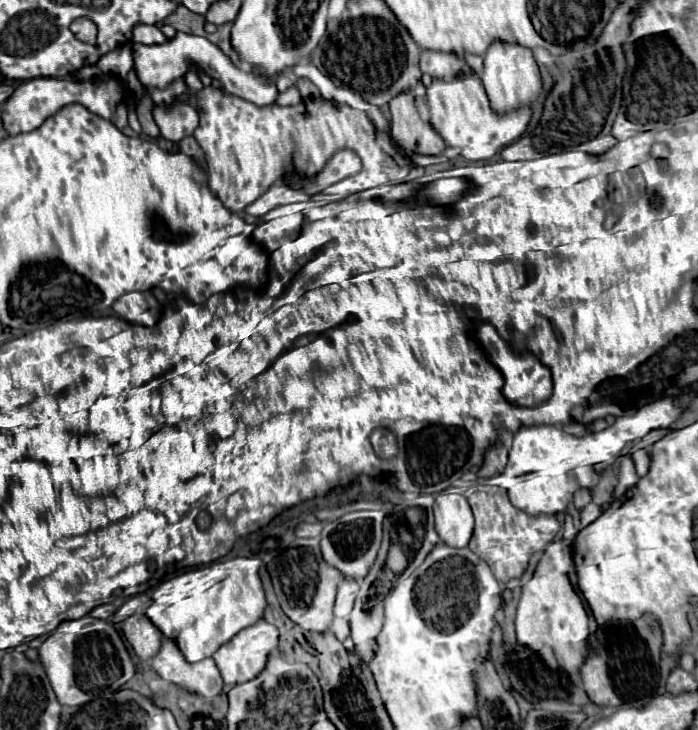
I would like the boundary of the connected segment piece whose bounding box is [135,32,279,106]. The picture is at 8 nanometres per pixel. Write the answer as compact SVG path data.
M177 32L177 36L165 44L155 44L155 46L145 46L145 44L135 44L135 72L139 82L145 88L163 88L175 82L175 78L181 78L187 70L199 70L205 72L209 78L215 78L223 84L223 88L255 106L269 106L275 104L279 90L275 88L273 82L267 82L261 74L257 72L245 72L233 66L229 58L207 38L201 36L191 36Z

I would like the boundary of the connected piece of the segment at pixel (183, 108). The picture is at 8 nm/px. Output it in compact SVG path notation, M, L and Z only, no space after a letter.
M179 102L179 106L171 106L171 110L163 110L163 106L153 104L153 118L161 130L161 136L171 142L191 136L199 126L199 114L191 102Z

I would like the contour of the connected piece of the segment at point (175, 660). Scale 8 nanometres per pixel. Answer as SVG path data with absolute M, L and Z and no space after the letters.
M171 638L163 640L161 650L153 658L151 666L161 678L181 686L187 692L199 692L201 696L217 696L223 688L223 680L213 658L191 664L183 658L183 652L179 650L179 646L175 646L175 642L171 642Z

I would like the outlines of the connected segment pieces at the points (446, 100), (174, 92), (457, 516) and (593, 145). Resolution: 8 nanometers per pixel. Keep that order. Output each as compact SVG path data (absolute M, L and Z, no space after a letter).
M463 78L455 82L433 80L433 84L427 88L427 106L431 112L433 128L443 136L449 146L459 148L465 160L473 162L491 160L501 148L515 142L525 132L525 126L531 118L529 106L507 112L503 116L495 114L489 106L487 94L479 78Z
M181 78L181 80L177 80L175 84L171 84L167 90L153 90L153 92L151 92L151 98L153 98L155 104L169 106L169 104L175 102L175 98L177 98L179 94L183 94L183 92L187 92L187 86L185 86L185 82L183 82L183 78Z
M463 494L435 496L435 526L443 544L453 548L467 546L473 534L473 514Z
M603 136L603 138L593 138L591 142L585 142L583 146L577 146L577 150L583 150L587 154L603 154L607 152L611 146L615 146L615 138L613 136Z

